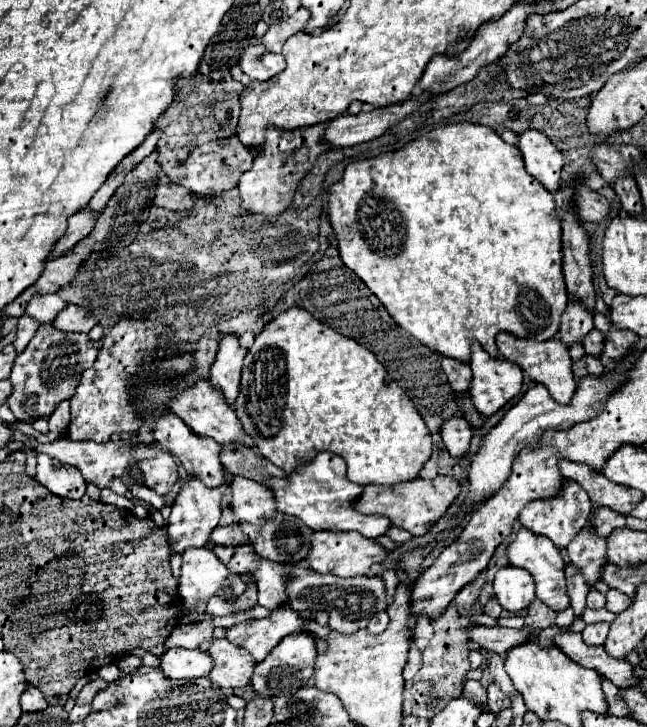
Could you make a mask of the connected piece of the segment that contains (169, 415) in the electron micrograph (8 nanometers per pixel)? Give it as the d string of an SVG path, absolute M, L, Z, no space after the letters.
M161 412L161 416L157 418L157 424L155 424L155 432L153 432L153 444L159 446L159 448L165 448L169 450L173 456L177 456L181 460L181 464L185 466L187 474L193 476L193 478L199 478L207 488L217 488L221 484L229 484L231 482L231 476L225 474L225 466L221 464L219 460L219 454L223 450L221 444L217 444L215 440L209 440L209 438L203 438L203 436L197 436L193 430L189 430L185 426L185 422L175 416L173 412Z

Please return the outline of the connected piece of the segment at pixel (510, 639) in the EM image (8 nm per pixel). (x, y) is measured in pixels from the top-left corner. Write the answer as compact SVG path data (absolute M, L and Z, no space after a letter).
M473 626L469 628L471 640L477 642L483 650L495 652L499 656L507 654L511 648L529 642L531 638L531 630L523 628L523 630L513 630L513 628L487 628L487 626Z

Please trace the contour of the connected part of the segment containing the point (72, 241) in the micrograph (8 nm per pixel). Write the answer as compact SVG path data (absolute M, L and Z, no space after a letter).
M81 208L79 212L75 212L73 216L69 216L69 228L65 232L65 236L57 242L57 246L53 248L51 252L51 258L59 258L63 256L65 252L69 252L79 240L83 240L85 236L89 236L89 232L93 230L95 226L95 220L97 216L93 214L91 208Z

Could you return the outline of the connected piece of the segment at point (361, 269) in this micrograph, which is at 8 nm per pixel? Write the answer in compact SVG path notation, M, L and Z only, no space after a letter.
M449 124L437 130L431 130L427 136L421 136L409 142L403 150L381 154L377 158L353 162L345 168L343 178L329 188L329 218L331 226L339 240L339 254L343 264L353 270L367 288L381 300L393 320L405 328L411 336L415 336L429 350L461 360L463 364L471 362L471 342L477 340L493 358L499 358L499 348L495 338L499 332L509 332L517 338L533 338L533 340L551 340L559 332L561 314L569 302L565 280L563 280L563 256L561 256L561 220L557 214L557 204L553 194L545 190L529 172L525 170L521 150L517 146L509 146L501 140L501 136L479 124Z

